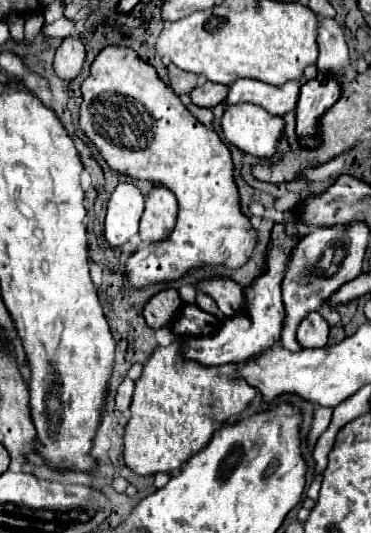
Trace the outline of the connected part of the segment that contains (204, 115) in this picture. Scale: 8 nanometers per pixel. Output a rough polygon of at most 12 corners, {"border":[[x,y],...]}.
{"border":[[189,94],[181,102],[201,124],[211,124],[213,114],[209,108],[199,108],[189,100]]}

